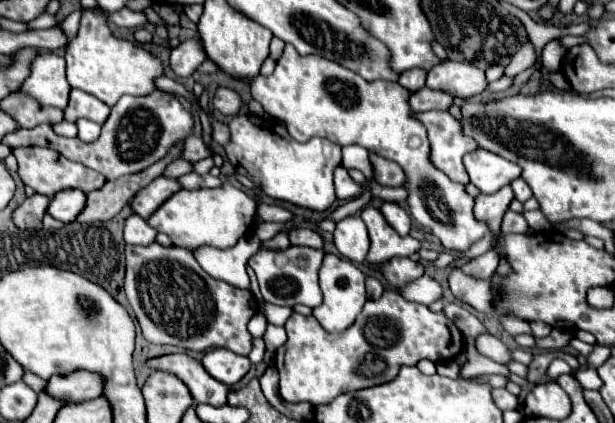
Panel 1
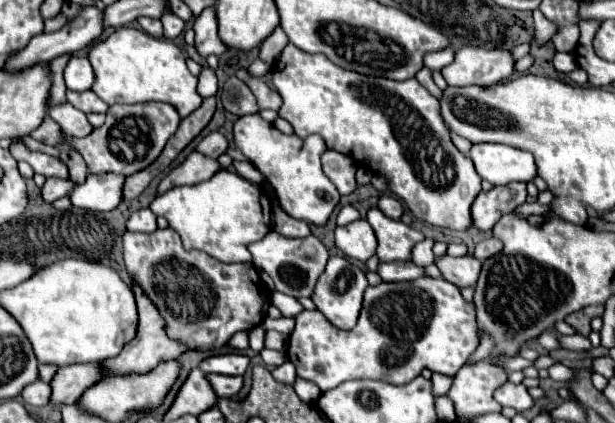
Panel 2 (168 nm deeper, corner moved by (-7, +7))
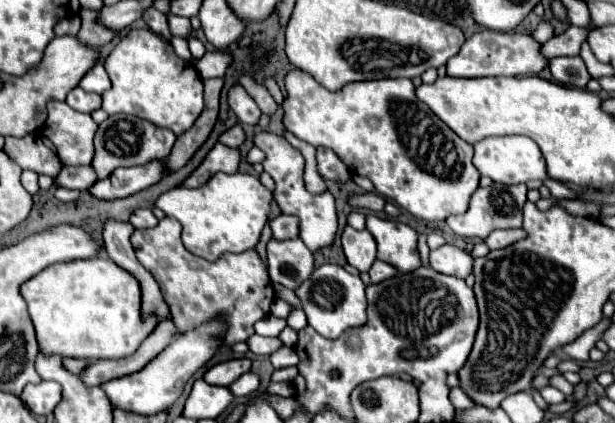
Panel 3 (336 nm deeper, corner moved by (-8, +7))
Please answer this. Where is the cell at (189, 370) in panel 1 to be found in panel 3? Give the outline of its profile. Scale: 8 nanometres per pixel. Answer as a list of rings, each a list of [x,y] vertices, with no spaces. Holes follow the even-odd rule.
[[[245,373],[243,377],[239,377],[239,381],[235,381],[229,389],[235,397],[249,397],[253,395],[257,389],[259,389],[261,381],[259,381],[259,375],[257,373]]]

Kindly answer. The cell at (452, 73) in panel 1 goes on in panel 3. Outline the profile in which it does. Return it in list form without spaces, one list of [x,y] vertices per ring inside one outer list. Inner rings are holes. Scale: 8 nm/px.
[[[479,31],[469,37],[461,51],[447,63],[447,75],[451,77],[499,77],[499,75],[537,75],[549,65],[549,59],[541,53],[541,43],[523,33]]]

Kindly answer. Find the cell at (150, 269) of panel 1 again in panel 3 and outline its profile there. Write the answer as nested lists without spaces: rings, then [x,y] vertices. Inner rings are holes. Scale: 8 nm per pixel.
[[[163,217],[157,227],[135,231],[131,243],[139,263],[155,277],[163,301],[169,305],[179,333],[195,329],[207,319],[225,317],[229,323],[225,345],[247,341],[255,331],[253,325],[269,315],[275,291],[265,261],[255,249],[243,253],[223,253],[217,261],[191,255],[181,243],[181,225],[173,217]]]

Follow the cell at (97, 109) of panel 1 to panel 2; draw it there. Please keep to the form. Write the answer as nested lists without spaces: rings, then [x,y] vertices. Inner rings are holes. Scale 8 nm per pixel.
[[[90,89],[80,91],[80,93],[68,91],[66,97],[68,97],[68,103],[74,105],[76,109],[80,109],[82,113],[106,113],[108,111],[108,105]]]

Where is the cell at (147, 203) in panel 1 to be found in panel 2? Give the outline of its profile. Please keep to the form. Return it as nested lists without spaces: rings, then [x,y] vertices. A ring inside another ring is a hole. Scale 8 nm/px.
[[[190,153],[178,167],[174,167],[158,185],[158,195],[180,187],[180,185],[196,185],[210,179],[220,169],[218,161],[202,157],[200,153]]]

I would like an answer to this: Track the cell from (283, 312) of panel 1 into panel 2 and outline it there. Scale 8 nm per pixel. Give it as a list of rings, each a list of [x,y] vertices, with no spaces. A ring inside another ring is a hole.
[[[280,317],[280,319],[274,319],[270,323],[262,323],[262,325],[264,325],[266,331],[274,329],[274,331],[280,331],[280,333],[286,333],[288,335],[294,329],[294,319],[292,317]]]

